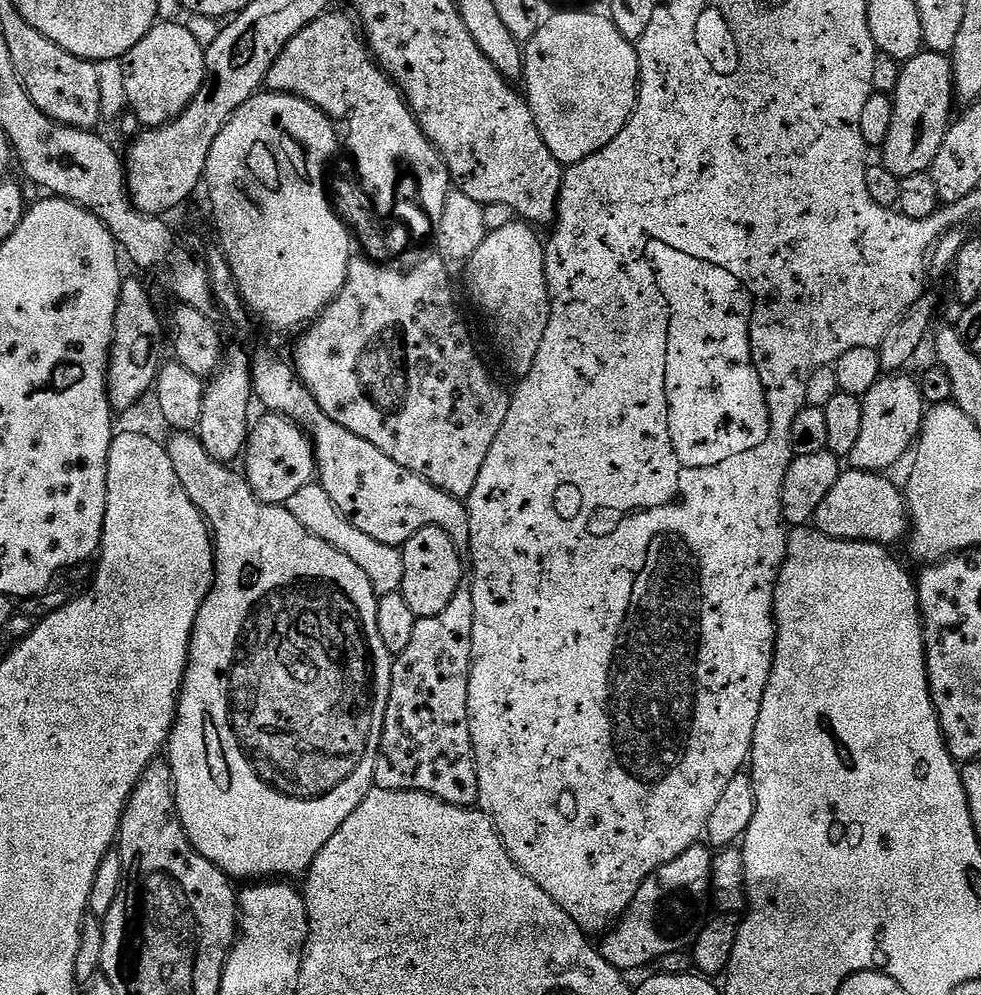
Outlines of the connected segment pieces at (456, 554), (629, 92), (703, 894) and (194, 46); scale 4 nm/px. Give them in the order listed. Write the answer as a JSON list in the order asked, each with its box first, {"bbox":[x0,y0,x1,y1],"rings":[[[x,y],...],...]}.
[{"bbox":[399,528,466,618],"rings":[[[423,528],[409,536],[403,544],[404,573],[399,592],[406,598],[410,610],[414,610],[417,618],[442,614],[446,606],[450,606],[450,598],[456,596],[456,591],[462,586],[466,576],[466,564],[460,561],[461,549],[441,528]]]},{"bbox":[522,12,640,166],"rings":[[[560,12],[557,16],[550,17],[549,20],[547,17],[541,23],[540,29],[534,34],[534,38],[527,40],[523,45],[522,51],[524,53],[522,84],[528,87],[528,92],[526,91],[528,105],[532,107],[534,122],[542,134],[542,142],[546,142],[550,154],[554,154],[554,158],[561,166],[571,166],[582,162],[586,158],[590,158],[595,152],[602,150],[610,142],[614,142],[614,138],[618,138],[618,134],[622,134],[622,130],[627,126],[628,120],[632,117],[632,111],[636,109],[636,96],[640,92],[640,63],[636,53],[636,44],[626,39],[616,29],[611,18],[607,15],[595,16],[592,12]]]},{"bbox":[598,842,713,974],"rings":[[[697,842],[691,844],[678,858],[666,862],[661,868],[655,868],[642,882],[642,886],[638,886],[638,894],[634,894],[628,909],[622,913],[614,927],[603,933],[604,941],[599,941],[598,947],[606,962],[613,964],[620,972],[631,974],[635,968],[644,968],[650,963],[653,965],[666,954],[685,951],[695,941],[696,933],[706,923],[704,903],[709,903],[712,891],[713,855],[711,847]]]},{"bbox":[120,22,205,129],"rings":[[[158,22],[134,50],[122,57],[120,65],[126,78],[128,108],[145,129],[169,124],[190,106],[204,81],[205,51],[199,38],[180,22]]]}]

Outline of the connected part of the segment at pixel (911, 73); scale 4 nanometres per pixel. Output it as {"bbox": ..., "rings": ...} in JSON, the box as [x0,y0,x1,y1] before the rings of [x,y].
{"bbox":[882,50,954,176],"rings":[[[922,50],[914,58],[903,61],[898,78],[898,86],[894,93],[892,109],[894,118],[890,122],[890,134],[886,134],[886,142],[882,146],[882,163],[890,174],[895,176],[909,176],[931,169],[934,158],[938,158],[938,150],[942,146],[942,138],[946,138],[948,125],[953,119],[952,100],[954,101],[954,74],[951,59],[943,52],[929,52]]]}

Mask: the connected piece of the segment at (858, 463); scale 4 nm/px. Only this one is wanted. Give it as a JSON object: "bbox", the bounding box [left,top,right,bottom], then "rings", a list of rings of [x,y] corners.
{"bbox":[846,374,926,473],"rings":[[[888,374],[885,375],[881,380],[878,381],[871,390],[866,393],[862,398],[862,430],[858,433],[858,442],[854,445],[854,450],[851,454],[846,457],[847,463],[849,464],[855,471],[857,472],[878,472],[883,473],[884,468],[892,468],[896,463],[899,462],[900,459],[903,458],[904,455],[911,453],[913,451],[914,445],[917,443],[918,437],[920,435],[920,427],[924,425],[924,414],[926,411],[926,403],[924,404],[924,396],[920,393],[920,388],[915,384],[914,381],[908,377],[908,374]]]}

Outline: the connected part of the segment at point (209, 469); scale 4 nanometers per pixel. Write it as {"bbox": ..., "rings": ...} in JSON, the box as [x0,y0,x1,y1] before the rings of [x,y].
{"bbox":[166,431,394,882],"rings":[[[177,431],[172,434],[169,440],[166,440],[166,447],[168,456],[174,462],[174,474],[178,474],[186,494],[196,501],[197,506],[200,508],[200,513],[210,525],[216,550],[216,578],[212,582],[212,590],[208,593],[208,597],[205,598],[204,605],[198,610],[198,618],[192,627],[192,641],[188,647],[188,665],[184,671],[184,681],[180,687],[180,695],[176,701],[176,720],[172,724],[172,732],[168,736],[166,745],[166,759],[168,765],[172,768],[172,784],[176,788],[176,809],[180,815],[182,826],[186,830],[190,842],[198,850],[198,854],[202,854],[202,858],[214,862],[214,866],[221,868],[233,881],[256,882],[261,878],[292,878],[288,876],[300,878],[307,873],[309,866],[314,862],[314,858],[322,850],[322,846],[326,846],[326,842],[330,842],[330,838],[334,838],[338,826],[342,826],[342,822],[346,822],[346,818],[350,818],[350,814],[354,814],[354,810],[358,810],[358,806],[368,797],[369,792],[374,787],[376,761],[380,754],[380,739],[384,733],[384,715],[386,714],[386,702],[390,694],[392,661],[394,659],[386,650],[386,645],[382,643],[382,634],[378,634],[378,594],[370,580],[366,578],[366,574],[362,574],[362,570],[358,570],[358,566],[354,566],[354,562],[350,562],[350,558],[346,558],[346,554],[334,550],[334,546],[330,546],[330,542],[324,542],[322,538],[310,534],[310,530],[306,530],[306,526],[302,526],[302,522],[298,522],[298,518],[294,518],[294,514],[290,514],[287,506],[262,503],[259,498],[253,495],[243,475],[237,469],[235,472],[235,467],[219,464],[217,460],[210,458],[210,454],[206,454],[206,448],[202,446],[199,435],[192,432]]]}

